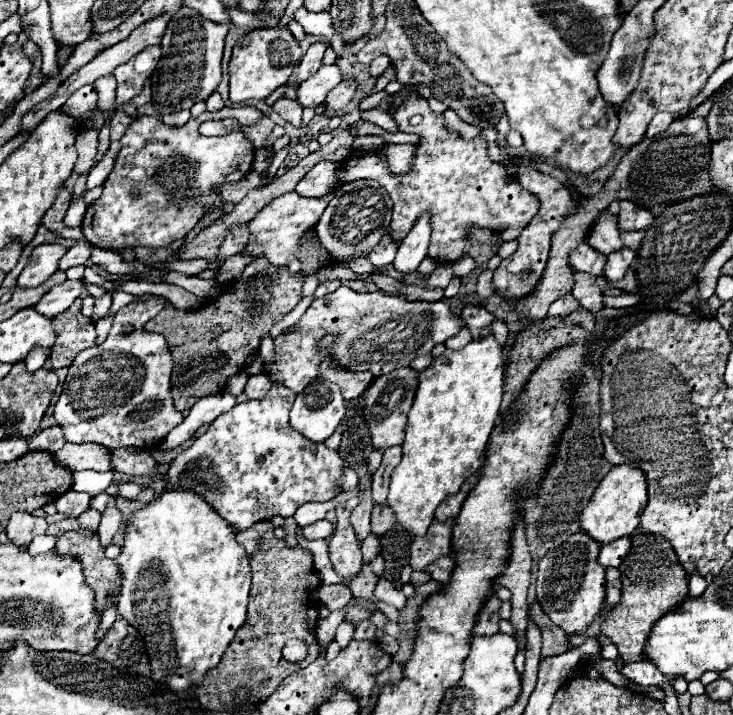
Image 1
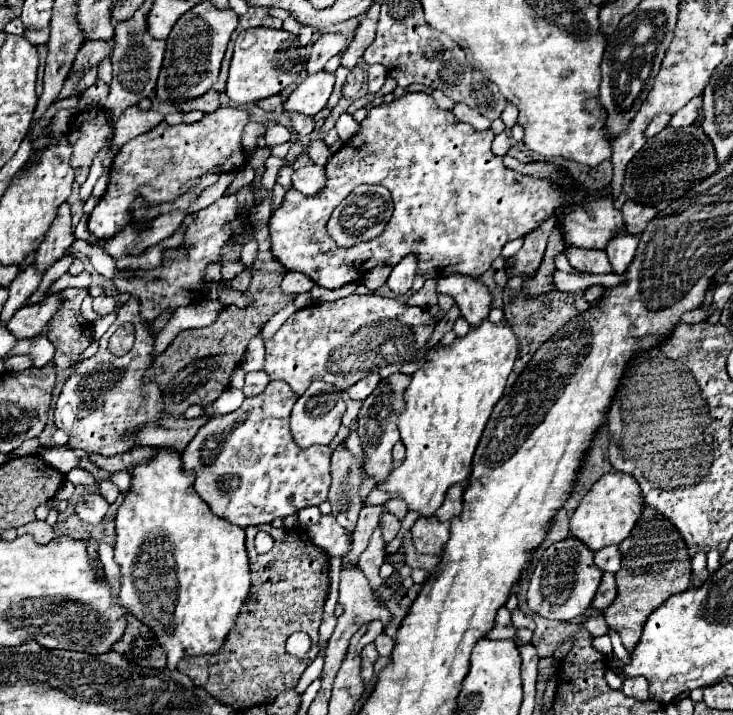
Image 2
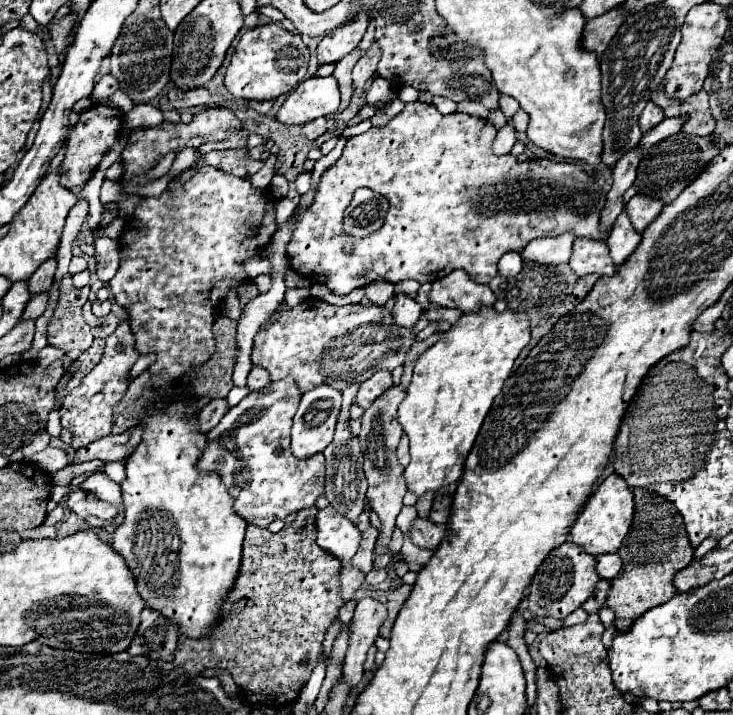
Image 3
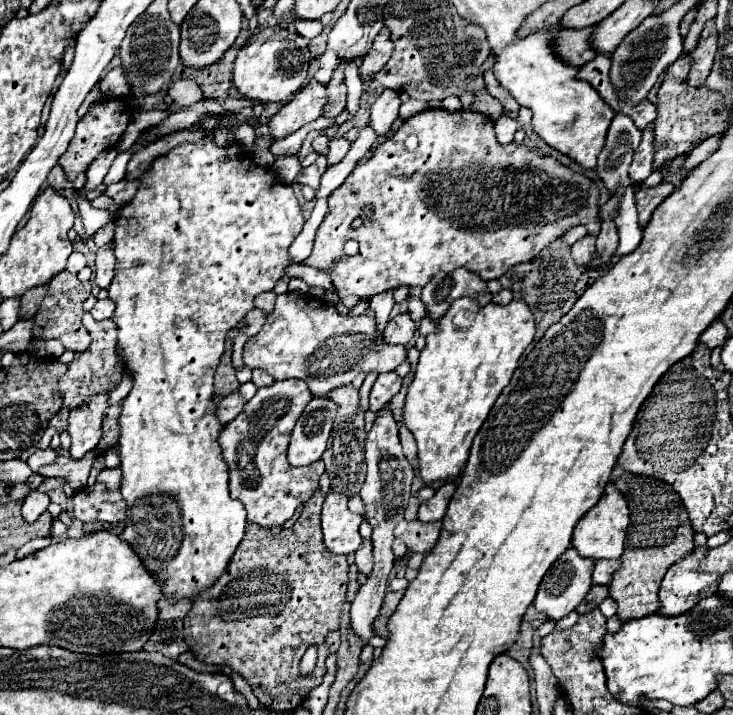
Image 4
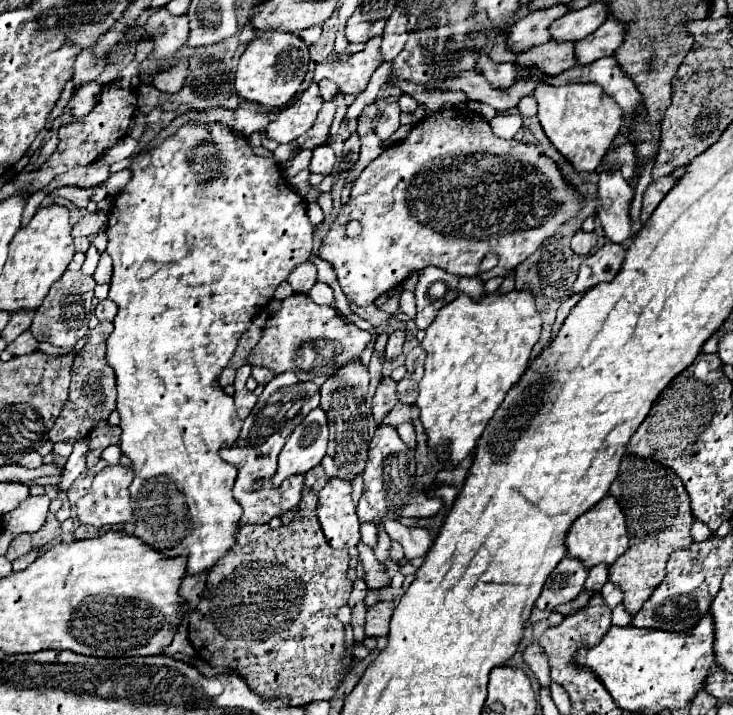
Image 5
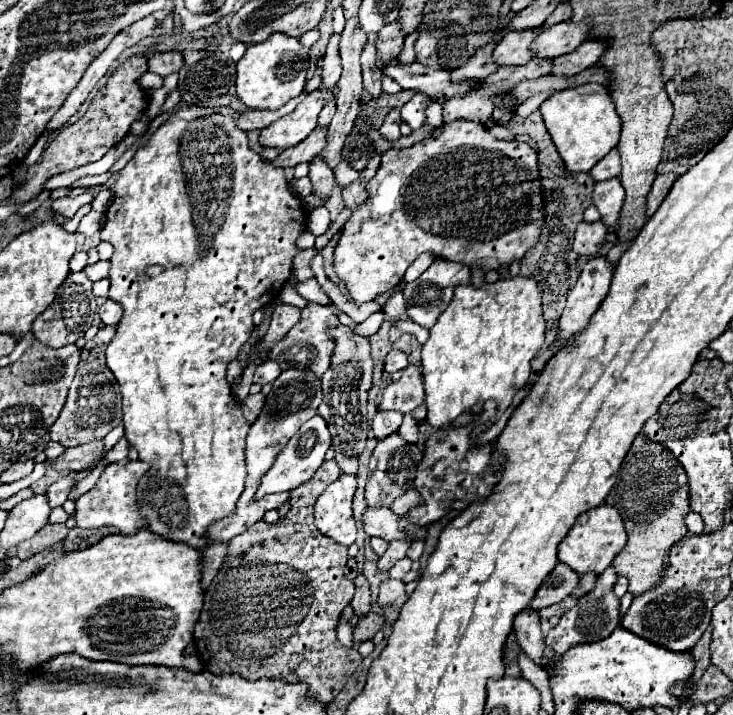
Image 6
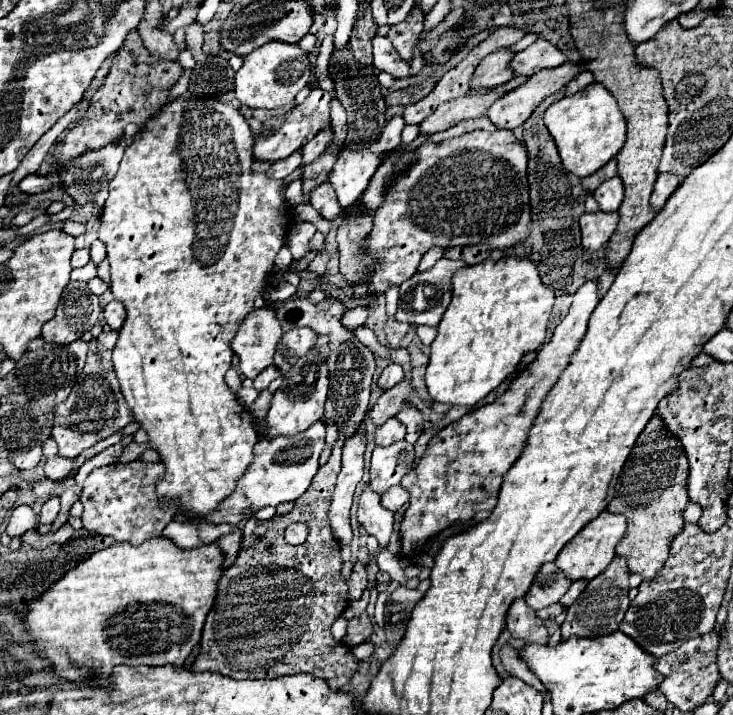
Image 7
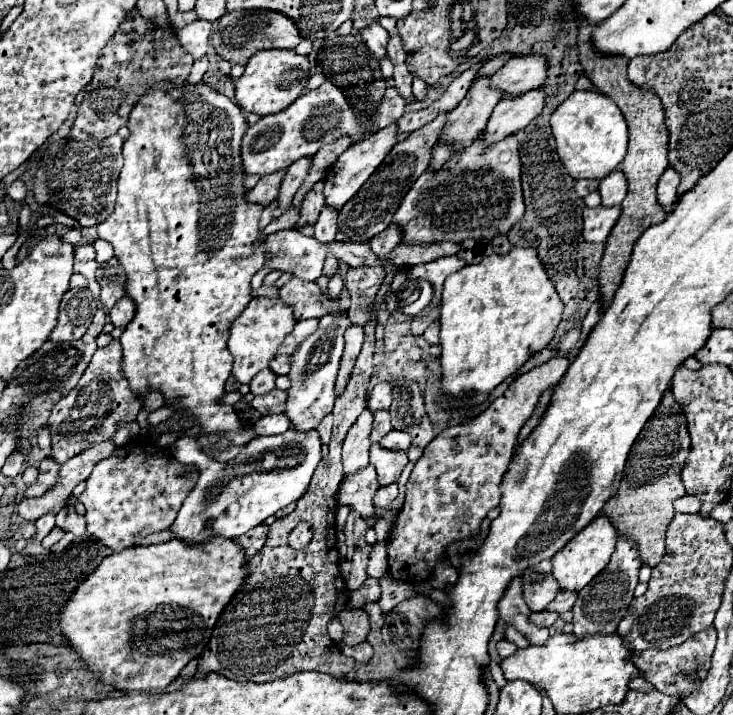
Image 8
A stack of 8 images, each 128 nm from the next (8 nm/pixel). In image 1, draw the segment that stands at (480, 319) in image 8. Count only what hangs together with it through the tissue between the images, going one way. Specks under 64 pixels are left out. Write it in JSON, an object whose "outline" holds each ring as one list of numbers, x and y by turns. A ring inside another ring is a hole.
{"outline":[[482,332,480,340,470,342,462,350,446,350,442,356,420,372,420,384,414,398,414,406,408,412,406,438,402,444,402,462,394,468,388,492,388,506,394,510,396,522,410,536,424,536,430,522,434,520,434,510,440,502,456,494,462,482,482,466,484,450,498,418,500,402,504,394,504,356,502,346,494,340,492,332],[358,486,352,491,343,491,336,495,332,500,328,500,328,502,306,502,306,504,302,504,298,510,296,510,296,514,294,514,294,520,300,524,300,526,308,526,310,522,316,522,316,520,320,520,320,518,324,518,326,516,326,512,330,512,330,510,334,510,340,502,347,501,352,497,356,497,360,488]]}

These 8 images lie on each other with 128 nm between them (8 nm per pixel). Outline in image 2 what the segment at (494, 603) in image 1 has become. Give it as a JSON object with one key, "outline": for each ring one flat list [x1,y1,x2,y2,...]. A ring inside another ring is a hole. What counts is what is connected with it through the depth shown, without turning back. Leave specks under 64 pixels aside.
{"outline":[[502,606,496,614,496,622,492,626,492,632,486,634,488,640,502,640,502,638,510,638,516,640,516,628,512,628,510,624,510,612,506,610,506,606]]}

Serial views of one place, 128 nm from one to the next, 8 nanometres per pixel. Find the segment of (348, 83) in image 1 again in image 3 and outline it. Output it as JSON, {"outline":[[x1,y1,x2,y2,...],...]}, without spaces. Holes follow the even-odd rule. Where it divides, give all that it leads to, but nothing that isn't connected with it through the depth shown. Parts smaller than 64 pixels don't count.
{"outline":[[376,44,358,60,358,64,352,70,352,84,354,88,362,88,366,84,366,80,370,80,376,74,376,64,380,58,380,50,376,48]]}

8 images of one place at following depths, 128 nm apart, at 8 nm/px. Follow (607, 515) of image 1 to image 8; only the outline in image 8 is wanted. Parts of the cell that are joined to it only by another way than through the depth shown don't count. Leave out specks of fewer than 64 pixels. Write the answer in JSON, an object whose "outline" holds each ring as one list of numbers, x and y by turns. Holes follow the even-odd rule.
{"outline":[[600,514,592,524,588,524,588,528,584,528,584,532,580,532,580,536,576,536,576,540,570,540,552,558,552,566,554,566,552,574,560,582,562,590,582,590,596,574,600,574,606,568,606,564,610,562,616,540,618,540,618,532,604,514]]}

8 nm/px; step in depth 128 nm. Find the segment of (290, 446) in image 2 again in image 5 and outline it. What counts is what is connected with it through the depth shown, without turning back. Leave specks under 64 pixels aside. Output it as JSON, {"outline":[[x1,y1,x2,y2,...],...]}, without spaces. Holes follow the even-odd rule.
{"outline":[[294,372,274,376,266,386,250,416,244,420,240,438,232,446,224,446,220,450,222,460,230,462,238,470,238,478,234,482,234,498,244,508,240,524,268,524,272,518,282,518,288,510,298,506,304,490,306,474,296,474,294,478,284,480,280,486,272,484,276,474,276,460,286,444,288,436,320,404,320,390,312,382,300,382]]}

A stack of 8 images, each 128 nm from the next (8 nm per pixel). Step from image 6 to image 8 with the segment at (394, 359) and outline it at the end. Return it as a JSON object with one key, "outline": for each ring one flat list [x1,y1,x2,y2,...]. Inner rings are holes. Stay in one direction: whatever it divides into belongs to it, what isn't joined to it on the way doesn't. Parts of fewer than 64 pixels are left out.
{"outline":[[384,378,370,392,368,410,376,412,376,410,382,410,382,408,390,408,390,402,392,402,392,384,390,384,390,378]]}

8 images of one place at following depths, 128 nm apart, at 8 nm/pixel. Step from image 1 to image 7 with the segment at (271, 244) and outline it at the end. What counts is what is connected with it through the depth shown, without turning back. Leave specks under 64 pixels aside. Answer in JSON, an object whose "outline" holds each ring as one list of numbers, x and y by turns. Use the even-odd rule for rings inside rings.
{"outline":[[472,130,466,132,458,138,450,138,444,140,440,144,434,142,424,142,420,148,416,148,416,160,394,180,392,186,388,186,388,190,384,192,384,202,380,204,380,208,376,208,374,212,374,226,372,232,366,236,366,242,362,244,362,250,374,260,374,268,360,274,364,278,362,284,368,286,368,290,372,294,382,294,386,292,390,286,400,286,404,280,408,280,410,276,414,276,420,258,426,250,430,250,432,246,440,246,440,248,454,248,454,246,478,246,478,244,486,244,490,250,506,250,506,248,514,248,516,244,520,244,532,230,532,220,530,220,530,188,528,188,528,174,526,174,526,166,528,166,528,150,522,142,518,142,512,134,512,130,494,130,494,132,484,132,484,130],[358,306,358,308,354,308,354,310,346,310,342,322,344,322,344,326,346,326,348,330,354,332,354,328,358,328,358,326,364,324,366,316,368,316,368,310,366,310,364,306]]}

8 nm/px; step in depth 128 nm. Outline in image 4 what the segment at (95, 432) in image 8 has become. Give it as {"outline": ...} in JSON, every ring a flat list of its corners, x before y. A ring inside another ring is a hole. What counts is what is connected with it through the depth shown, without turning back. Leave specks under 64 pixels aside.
{"outline":[[88,312,84,314,82,318,84,326,88,328,90,336,92,336,92,348,88,348,88,352,84,354,78,354,70,366,68,366,68,372,60,378,58,382,58,388,60,388,60,394,62,394,62,408,60,412,54,414,54,418,50,420,44,436,46,438,52,438,56,432,64,432,68,422,68,414,64,414,64,406,70,410,70,408,76,408,76,404,82,404,84,400,88,400,88,396,92,392,100,392,100,388,116,388,116,384,120,382,120,376,122,376,122,370,116,368,118,364,118,358,116,358,116,343,117,343,117,326,112,322,112,320,104,320,104,322,98,322,94,320]]}

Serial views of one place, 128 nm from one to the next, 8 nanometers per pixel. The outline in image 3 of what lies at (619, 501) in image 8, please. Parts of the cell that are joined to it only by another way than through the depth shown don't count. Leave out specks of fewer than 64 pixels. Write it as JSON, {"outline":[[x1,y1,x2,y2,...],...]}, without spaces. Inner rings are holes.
{"outline":[[634,488,634,502,634,522,618,550,624,566,612,580,612,588,606,600,606,606,616,614,616,630,620,634,626,634,632,624,652,606,660,606,668,598,676,596,674,576,694,558,682,516,676,512,672,502,656,496,654,492,644,492,642,488]]}

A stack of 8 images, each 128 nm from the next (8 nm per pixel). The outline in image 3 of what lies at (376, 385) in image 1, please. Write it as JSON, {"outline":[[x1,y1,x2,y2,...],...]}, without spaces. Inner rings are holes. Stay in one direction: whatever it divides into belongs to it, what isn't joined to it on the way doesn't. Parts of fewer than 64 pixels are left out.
{"outline":[[398,384,388,388,380,398,376,398,370,404,368,410,364,410,364,414,362,414,362,430,358,434,362,454,364,454,364,472,366,472,366,478,368,478,366,498,370,500,372,510,382,520,382,530,380,530,380,536,378,536,378,542,376,542,376,554,378,556,388,550,388,540,392,536,396,516,404,506,402,498,406,494,404,480,400,480,404,468,396,460,396,446,398,446,400,438,402,438,402,426,398,422,396,410,398,410,398,404,404,400,404,396,406,396,406,390,400,388]]}

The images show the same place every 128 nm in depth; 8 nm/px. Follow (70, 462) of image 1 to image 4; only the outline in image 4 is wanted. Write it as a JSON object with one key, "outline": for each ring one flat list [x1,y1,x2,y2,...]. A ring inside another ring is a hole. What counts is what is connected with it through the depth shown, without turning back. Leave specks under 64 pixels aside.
{"outline":[[48,448,48,450,36,450,36,452,28,458,28,466,30,466,34,472,38,472,42,466,52,464,56,458,58,458,58,452,52,450,52,448]]}

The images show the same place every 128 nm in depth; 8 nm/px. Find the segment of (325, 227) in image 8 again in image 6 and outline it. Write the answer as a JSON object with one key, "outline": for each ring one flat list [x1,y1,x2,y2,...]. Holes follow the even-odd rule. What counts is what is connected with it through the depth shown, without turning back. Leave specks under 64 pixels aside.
{"outline":[[322,156,312,158,312,162,310,162,310,174,308,176,310,176,312,184,314,184,314,192,318,196,328,198,330,190,334,186,334,172,332,172,332,168,328,166,328,162]]}

